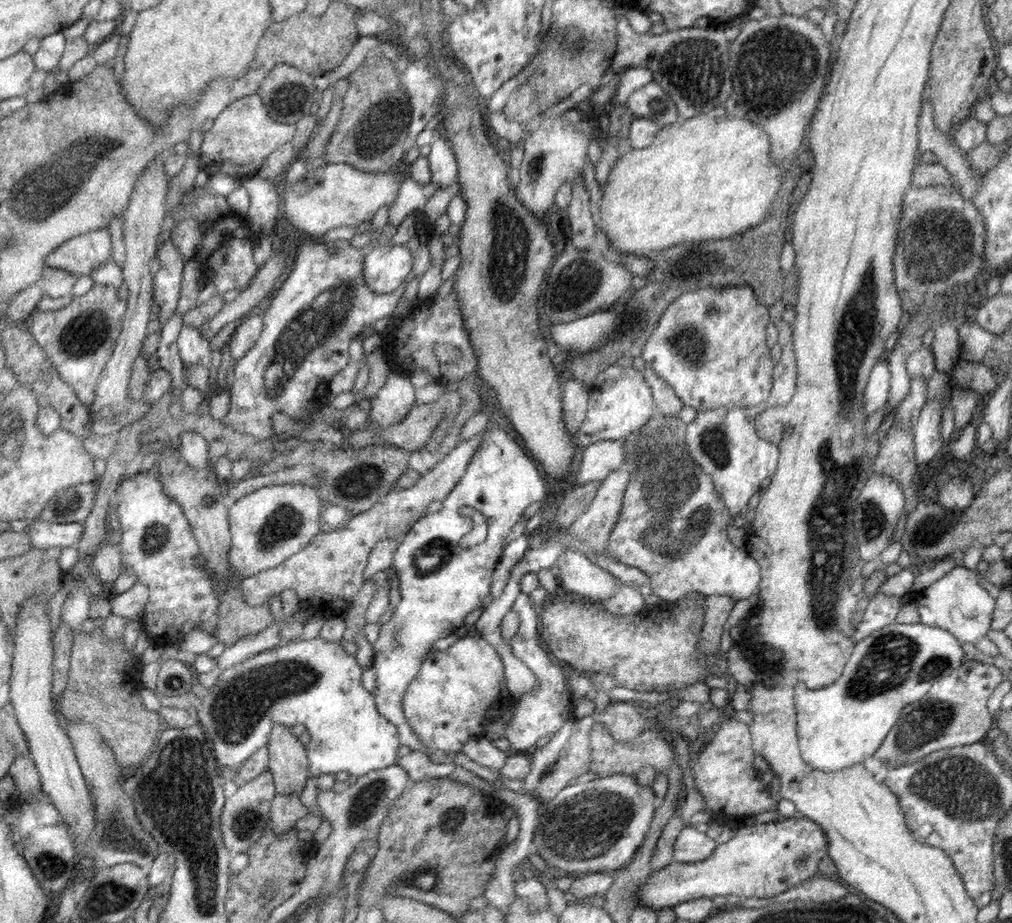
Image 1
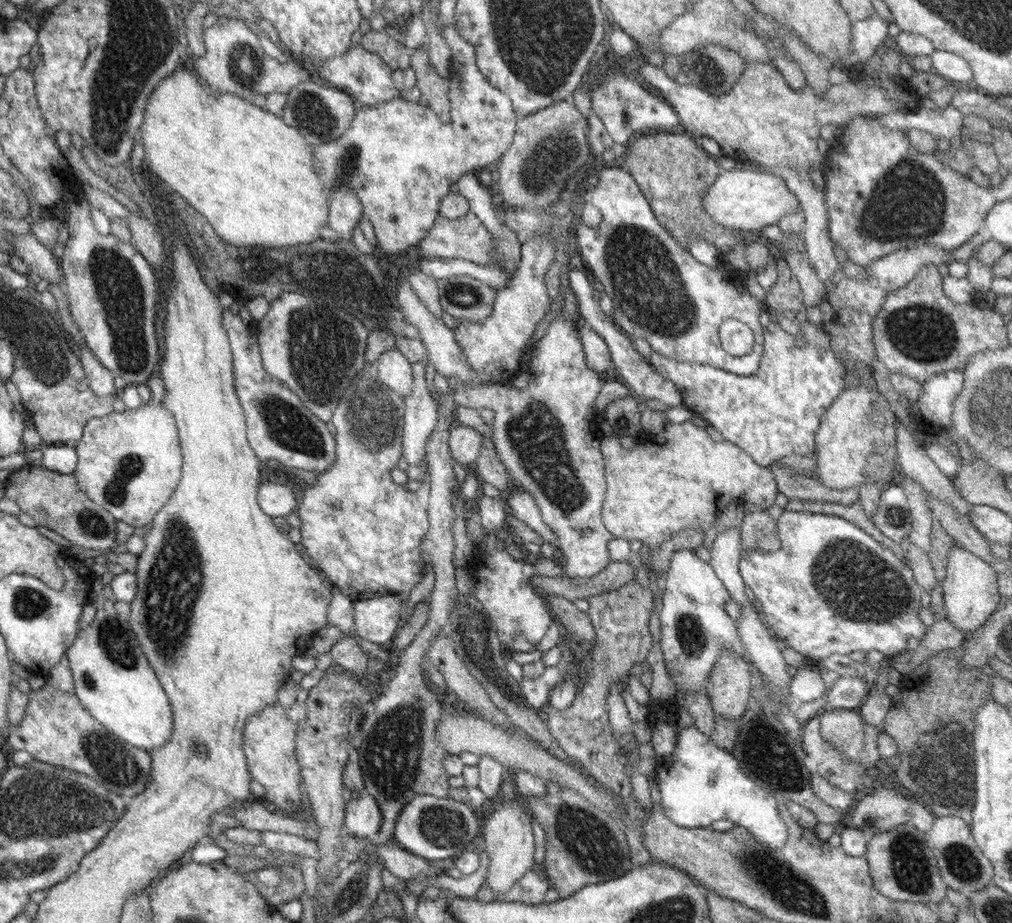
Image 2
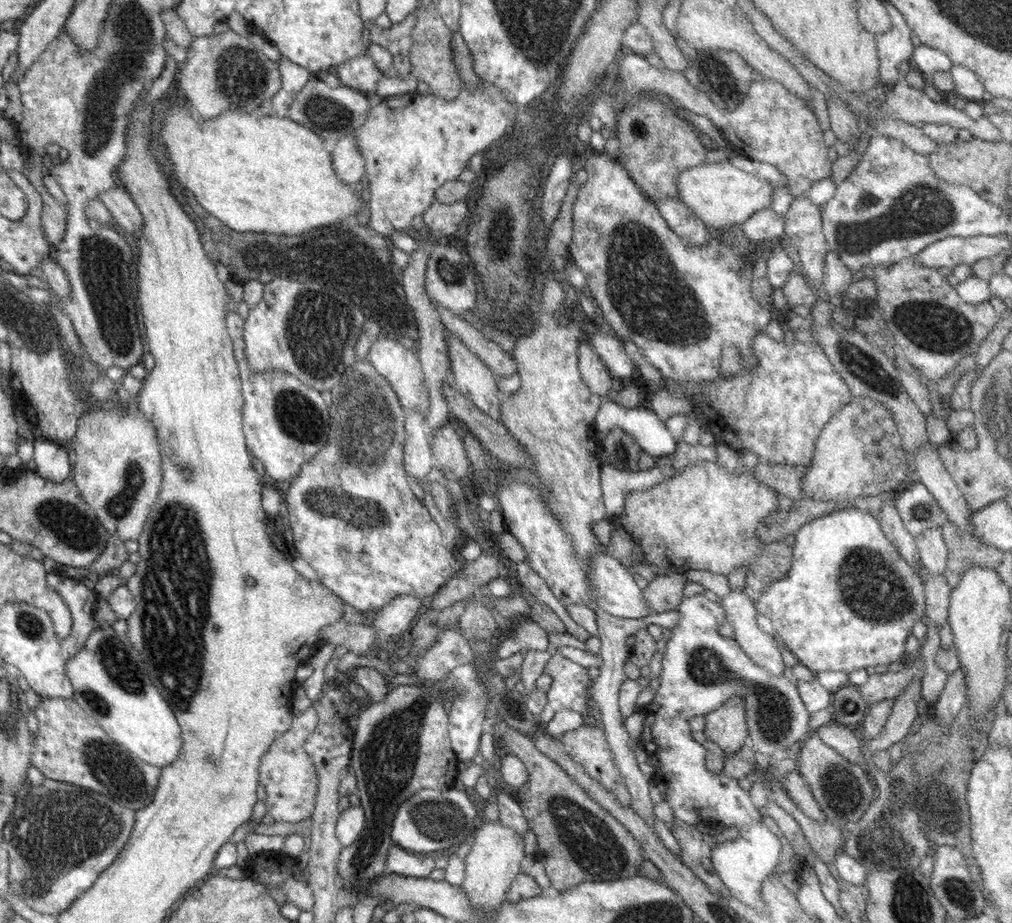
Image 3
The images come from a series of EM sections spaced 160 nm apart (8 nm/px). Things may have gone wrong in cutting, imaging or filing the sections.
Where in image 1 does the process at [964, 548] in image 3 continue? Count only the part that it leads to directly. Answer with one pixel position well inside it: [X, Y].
[5, 584]

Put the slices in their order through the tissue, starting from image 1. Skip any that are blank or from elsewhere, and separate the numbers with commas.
1, 3, 2

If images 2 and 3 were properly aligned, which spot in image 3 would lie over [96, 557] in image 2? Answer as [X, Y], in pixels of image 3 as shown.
[92, 579]

